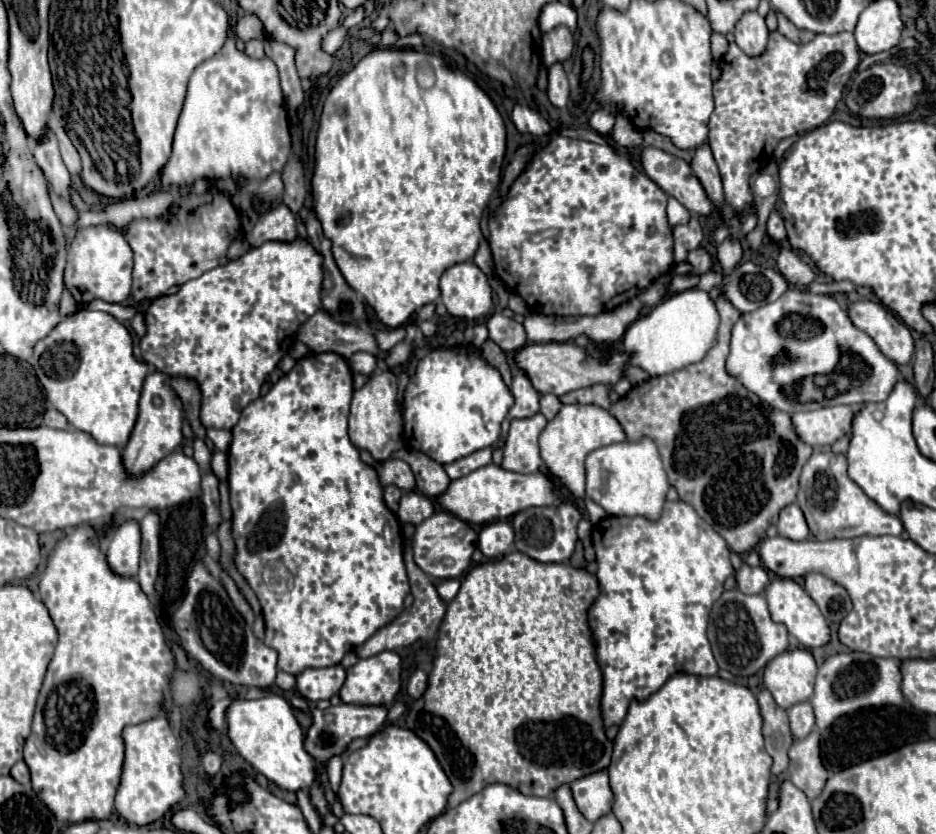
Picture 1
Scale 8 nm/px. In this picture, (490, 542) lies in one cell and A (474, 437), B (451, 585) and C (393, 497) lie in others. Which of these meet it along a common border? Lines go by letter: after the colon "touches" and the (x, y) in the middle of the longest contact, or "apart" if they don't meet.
A: apart
B: apart
C: apart

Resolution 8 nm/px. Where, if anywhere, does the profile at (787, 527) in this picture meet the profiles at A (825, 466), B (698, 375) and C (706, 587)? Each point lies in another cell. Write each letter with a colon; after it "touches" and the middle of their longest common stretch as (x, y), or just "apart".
A: touches (805, 519)
B: touches (783, 508)
C: apart

